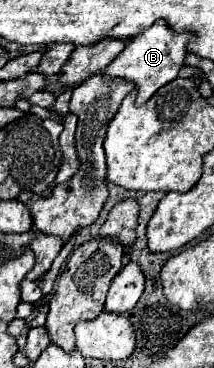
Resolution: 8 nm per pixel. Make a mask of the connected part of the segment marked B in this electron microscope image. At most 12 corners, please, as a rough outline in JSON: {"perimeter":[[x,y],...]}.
{"perimeter":[[160,19],[104,69],[136,105],[178,77],[192,33]]}

